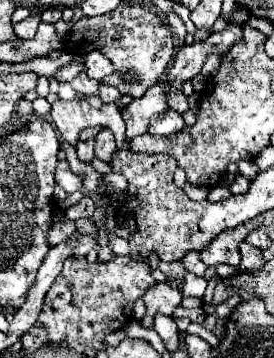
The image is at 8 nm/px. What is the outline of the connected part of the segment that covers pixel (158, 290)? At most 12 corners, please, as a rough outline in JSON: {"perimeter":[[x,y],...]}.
{"perimeter":[[165,283],[149,287],[143,295],[147,313],[141,319],[151,327],[157,313],[171,315],[181,305],[181,291]]}

